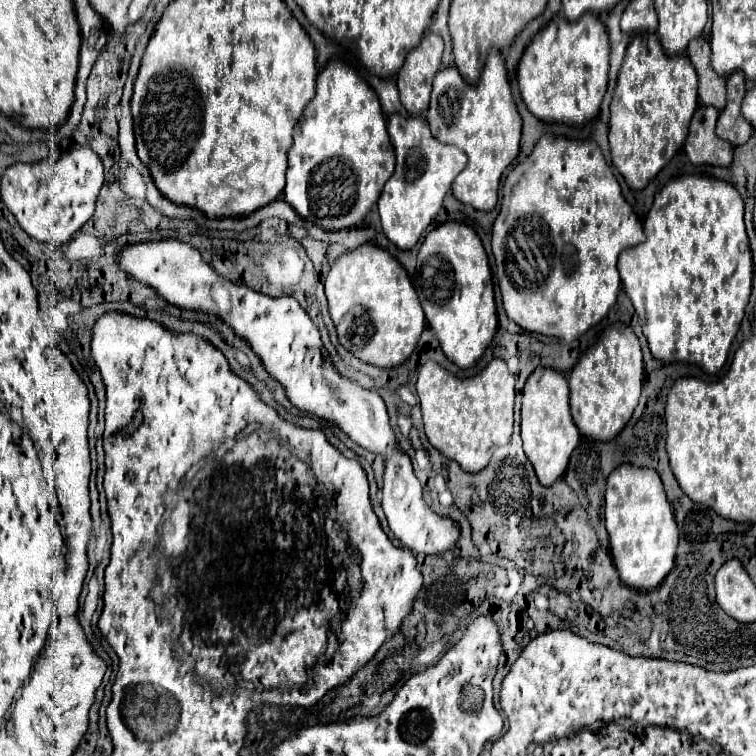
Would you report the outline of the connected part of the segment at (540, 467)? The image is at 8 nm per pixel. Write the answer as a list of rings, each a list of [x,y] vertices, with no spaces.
[[[537,368],[525,388],[523,388],[523,408],[521,408],[521,438],[523,450],[533,464],[541,484],[555,484],[569,464],[569,456],[577,448],[581,434],[569,412],[569,388],[565,374],[553,368]]]

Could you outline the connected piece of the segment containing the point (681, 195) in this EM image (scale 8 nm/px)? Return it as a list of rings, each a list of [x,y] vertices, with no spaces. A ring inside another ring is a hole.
[[[679,176],[655,196],[643,228],[647,240],[635,248],[623,250],[617,266],[623,288],[639,314],[653,358],[667,364],[695,364],[707,374],[719,372],[745,314],[753,280],[741,194],[731,184],[711,176]]]

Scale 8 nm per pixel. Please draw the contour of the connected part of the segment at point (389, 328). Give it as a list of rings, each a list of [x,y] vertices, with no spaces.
[[[375,244],[343,254],[325,278],[329,314],[339,342],[361,362],[377,368],[403,364],[425,330],[425,312],[405,268]]]

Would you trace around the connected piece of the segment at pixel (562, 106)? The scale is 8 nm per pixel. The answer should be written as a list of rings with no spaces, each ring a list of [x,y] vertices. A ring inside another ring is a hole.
[[[561,14],[555,16],[525,48],[525,54],[517,66],[517,82],[529,112],[543,122],[557,124],[585,124],[599,116],[601,100],[607,92],[609,76],[609,36],[603,22],[593,14],[583,14],[579,20],[569,22]]]

